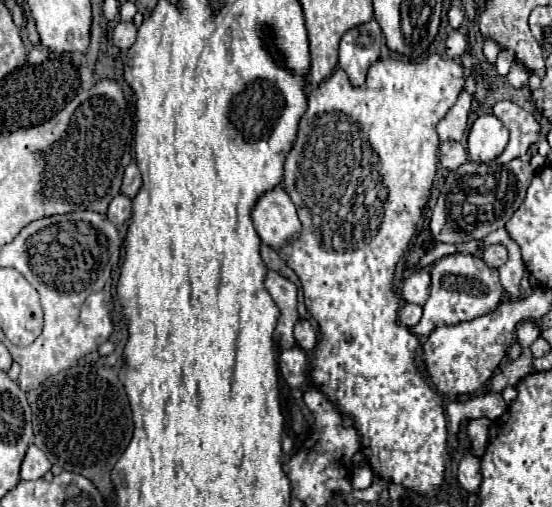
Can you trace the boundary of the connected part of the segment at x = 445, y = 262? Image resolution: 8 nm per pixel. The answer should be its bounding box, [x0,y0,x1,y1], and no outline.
[411,252,503,338]

